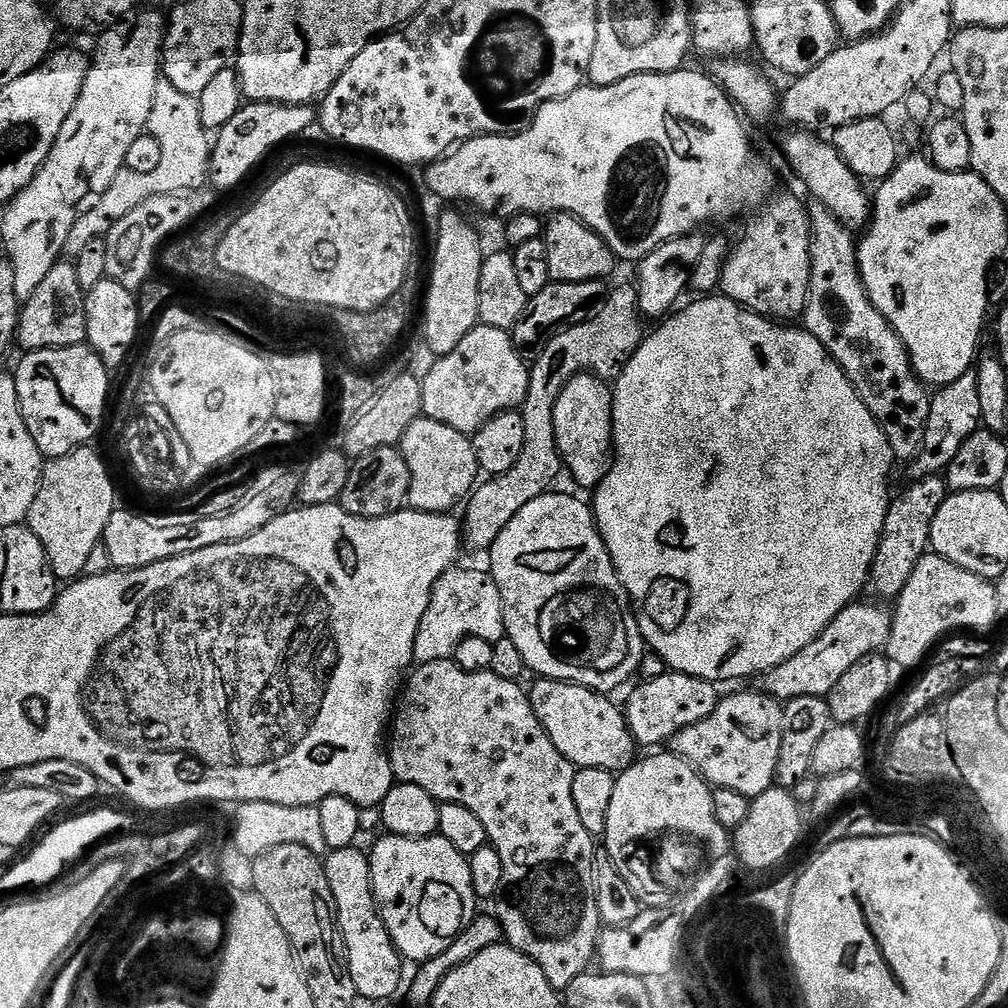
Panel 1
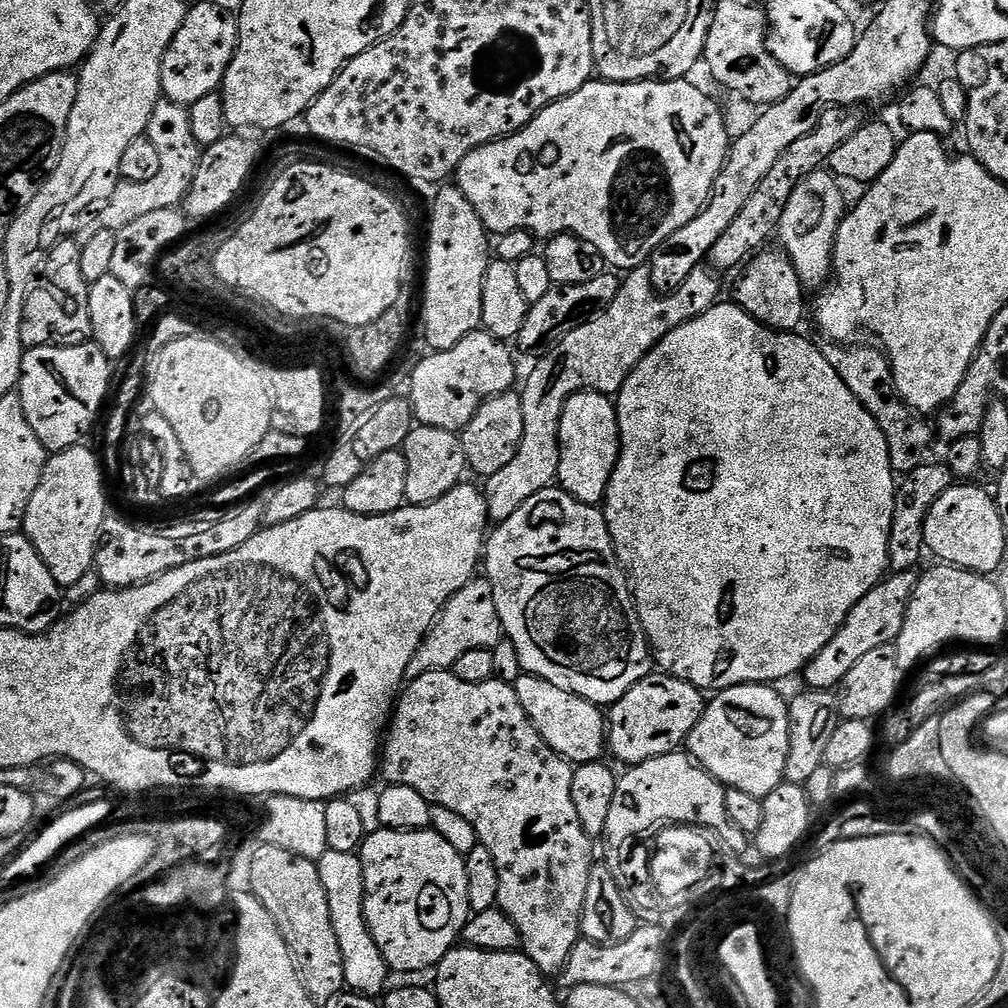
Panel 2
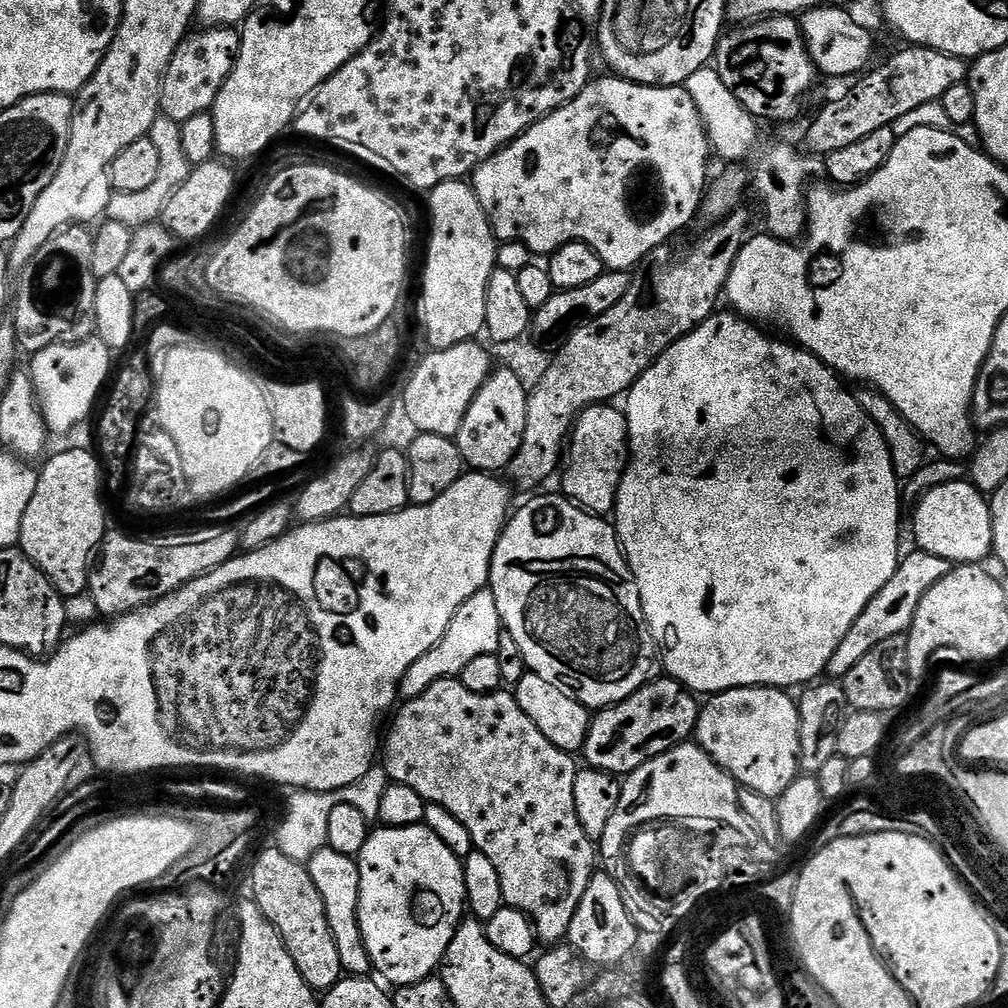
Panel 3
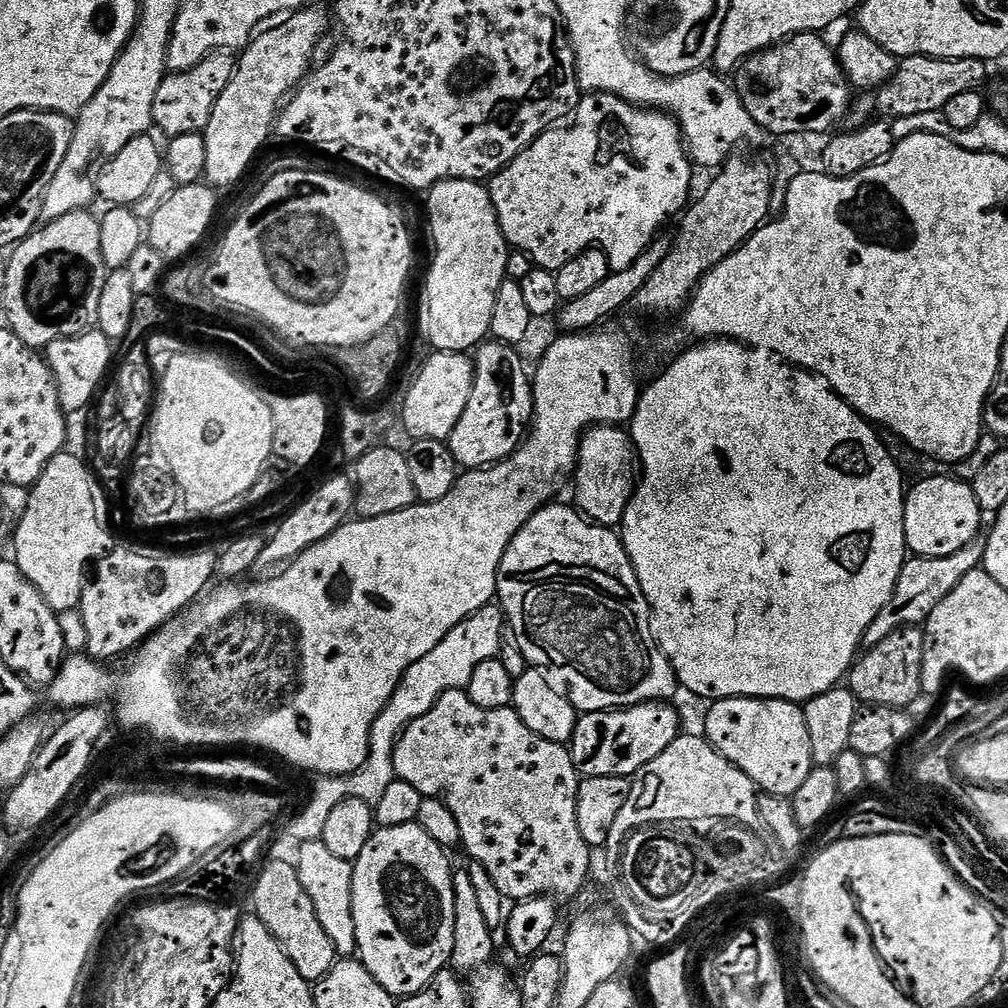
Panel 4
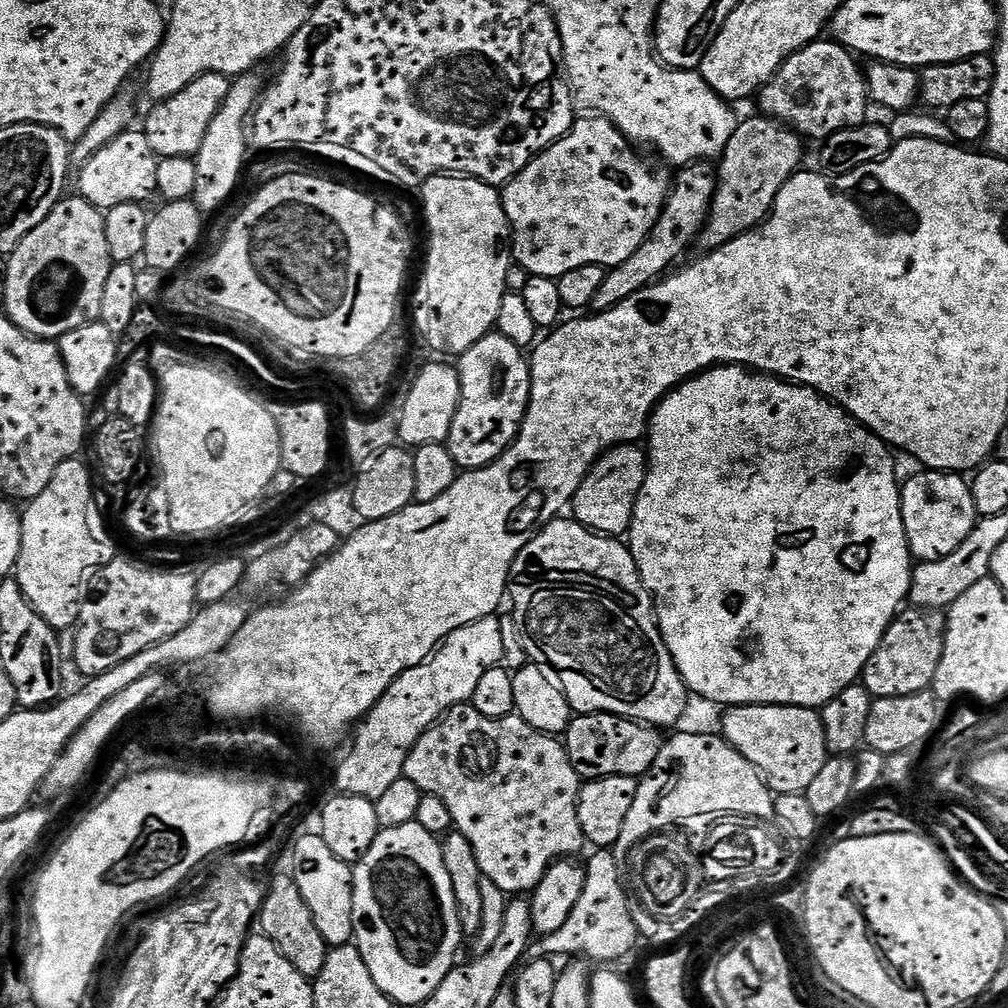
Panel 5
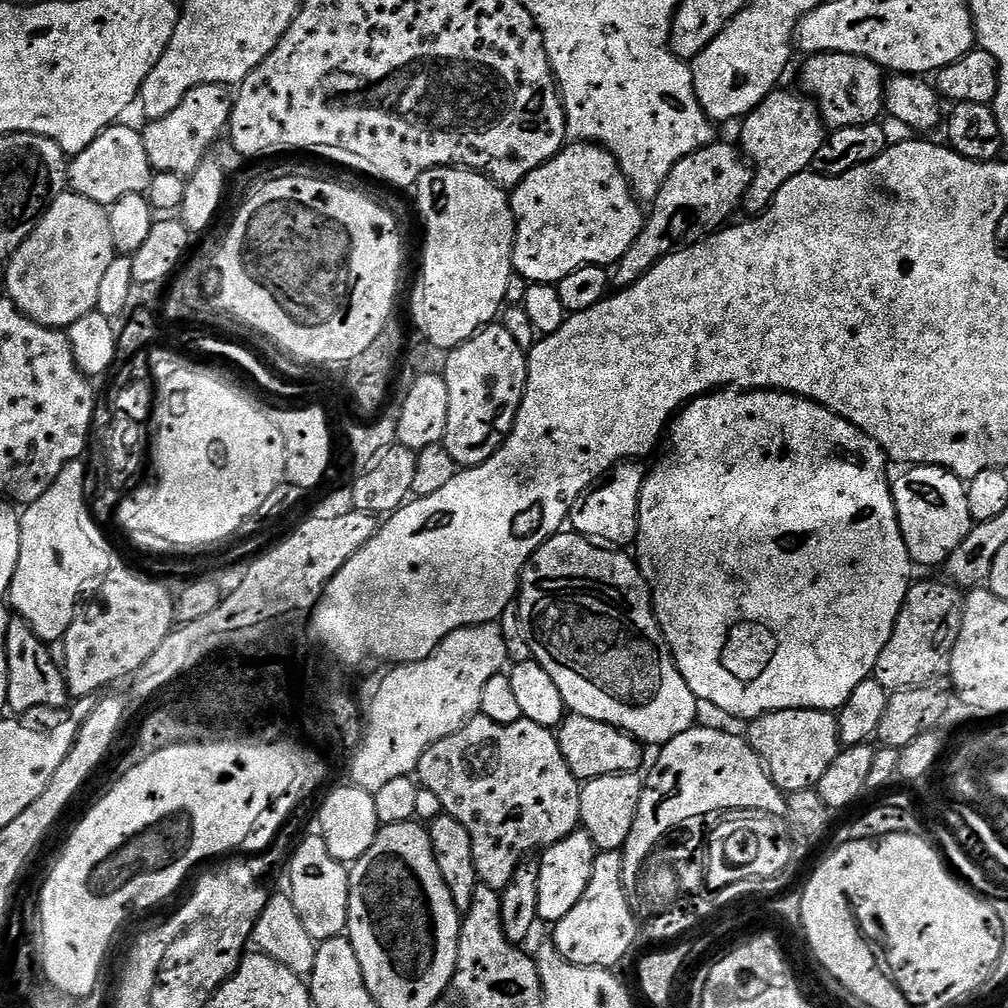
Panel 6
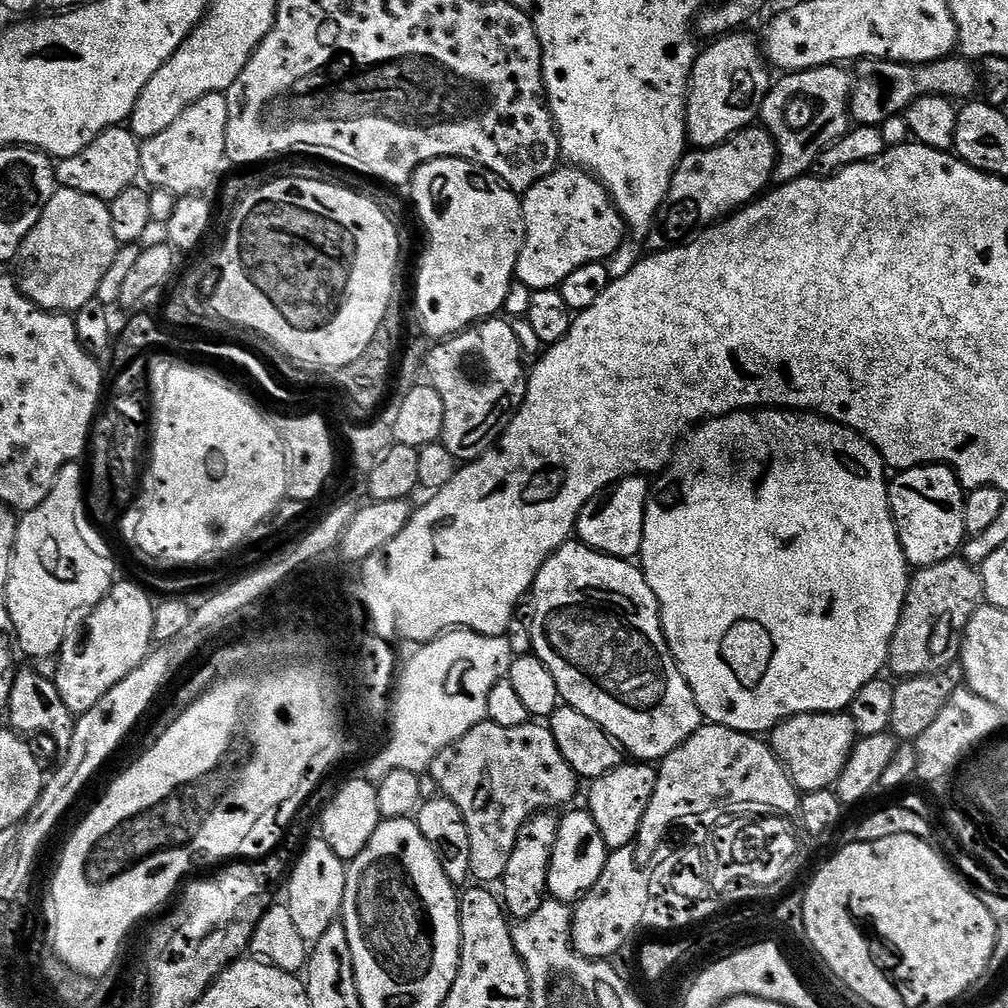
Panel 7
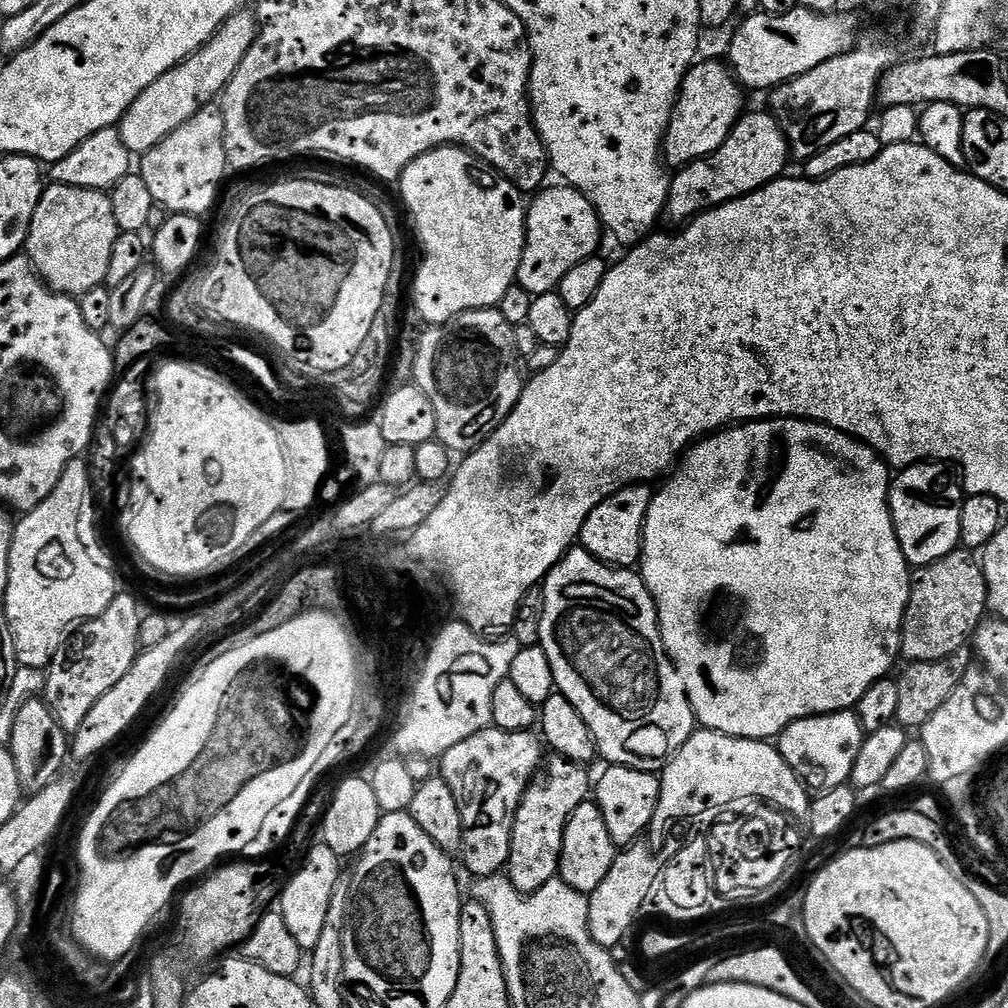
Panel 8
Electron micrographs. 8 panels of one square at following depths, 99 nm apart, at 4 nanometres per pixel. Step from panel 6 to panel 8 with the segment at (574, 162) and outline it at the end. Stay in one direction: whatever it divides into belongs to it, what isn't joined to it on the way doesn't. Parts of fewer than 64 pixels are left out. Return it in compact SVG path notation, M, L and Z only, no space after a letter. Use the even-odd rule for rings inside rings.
M559 187L537 191L527 205L528 229L516 279L533 296L557 291L569 270L601 251L602 225L594 206L590 206L578 189Z

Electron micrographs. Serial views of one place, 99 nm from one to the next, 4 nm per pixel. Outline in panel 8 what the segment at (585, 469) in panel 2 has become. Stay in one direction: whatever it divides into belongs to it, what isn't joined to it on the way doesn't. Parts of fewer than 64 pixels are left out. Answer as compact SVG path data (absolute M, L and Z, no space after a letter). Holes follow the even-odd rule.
M631 484L610 494L586 518L580 531L579 547L585 548L595 560L614 568L635 569L642 559L644 523L654 495L648 484Z

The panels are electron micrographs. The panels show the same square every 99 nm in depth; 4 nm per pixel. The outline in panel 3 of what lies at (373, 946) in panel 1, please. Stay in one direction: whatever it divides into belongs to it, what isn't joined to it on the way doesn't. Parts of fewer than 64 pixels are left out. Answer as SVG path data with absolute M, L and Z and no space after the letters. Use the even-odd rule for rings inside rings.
M326 847L318 850L314 858L307 862L310 878L326 902L326 918L330 934L334 934L334 946L338 946L338 958L342 958L345 973L350 976L368 976L373 971L370 954L366 954L366 942L358 922L358 902L360 901L360 866L353 857L338 854L338 850Z

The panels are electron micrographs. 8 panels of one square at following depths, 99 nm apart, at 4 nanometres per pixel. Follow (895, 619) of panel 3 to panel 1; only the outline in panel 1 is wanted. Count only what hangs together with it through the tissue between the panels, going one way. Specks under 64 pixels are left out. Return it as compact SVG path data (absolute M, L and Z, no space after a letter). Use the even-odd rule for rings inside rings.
M880 602L860 603L847 604L838 618L834 618L834 622L830 622L830 626L826 626L826 630L822 630L822 634L818 634L810 646L806 646L806 650L798 650L798 654L794 654L794 658L786 658L782 666L765 672L762 677L763 691L781 702L803 696L826 698L834 686L838 686L842 674L846 674L850 666L862 662L862 658L879 653L892 633L893 609Z

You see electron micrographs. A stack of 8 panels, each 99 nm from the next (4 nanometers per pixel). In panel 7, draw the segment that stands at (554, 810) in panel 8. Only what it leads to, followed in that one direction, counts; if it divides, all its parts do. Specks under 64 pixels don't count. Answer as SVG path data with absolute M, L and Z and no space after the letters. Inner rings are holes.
M537 814L522 826L510 853L510 862L506 862L503 880L498 884L498 895L504 905L504 911L513 921L530 918L538 906L542 906L548 896L548 871L552 847L558 838L559 819L552 814Z

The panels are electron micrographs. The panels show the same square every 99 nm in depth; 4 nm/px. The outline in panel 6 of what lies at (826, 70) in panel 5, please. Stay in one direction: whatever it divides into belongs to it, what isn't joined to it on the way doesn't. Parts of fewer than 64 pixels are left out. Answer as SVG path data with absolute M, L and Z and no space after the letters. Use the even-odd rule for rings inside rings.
M817 52L805 60L808 61L800 72L799 87L803 95L816 101L829 129L866 126L875 124L881 119L885 111L886 76L880 65L866 59L865 56L851 56L845 52Z

